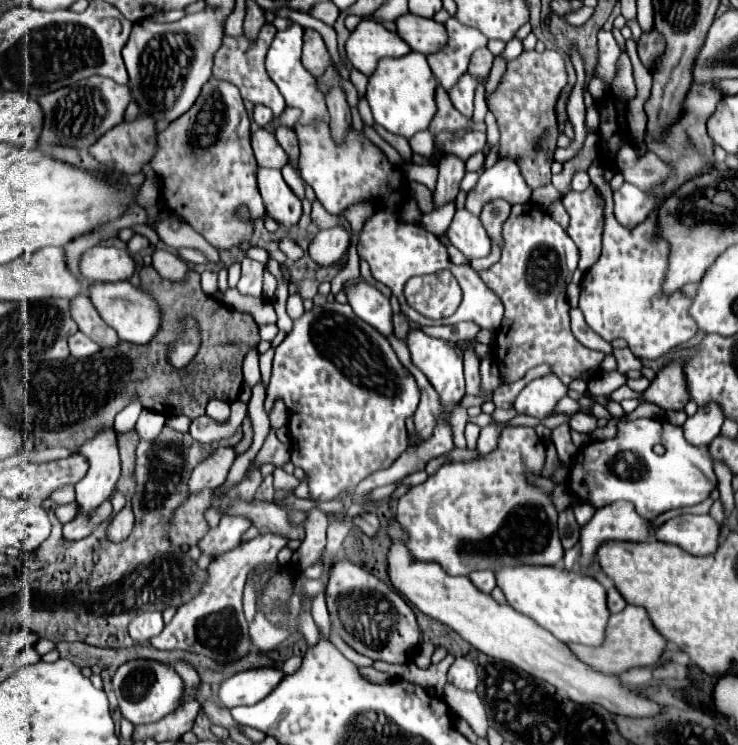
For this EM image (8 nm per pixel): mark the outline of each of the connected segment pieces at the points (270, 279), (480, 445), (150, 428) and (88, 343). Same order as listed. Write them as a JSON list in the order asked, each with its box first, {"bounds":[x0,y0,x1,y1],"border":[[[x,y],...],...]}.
[{"bounds":[263,270,277,298],"border":[[[265,270],[265,274],[263,274],[263,296],[271,298],[275,294],[275,288],[277,288],[275,276],[269,270]]]},{"bounds":[477,422,501,454],"border":[[[493,422],[493,424],[485,426],[485,428],[481,428],[479,440],[477,440],[477,450],[479,450],[481,454],[489,454],[489,452],[495,448],[495,444],[497,444],[499,432],[501,432],[501,428],[499,428],[497,422]]]},{"bounds":[135,410,165,440],"border":[[[143,410],[135,428],[137,428],[137,432],[141,434],[143,440],[155,440],[155,436],[157,436],[157,432],[161,432],[163,424],[165,424],[163,416],[159,416],[151,410]]]},{"bounds":[69,332,99,358],"border":[[[75,332],[69,336],[69,350],[71,350],[71,356],[75,358],[87,358],[87,356],[93,356],[99,350],[99,346],[85,334]]]}]

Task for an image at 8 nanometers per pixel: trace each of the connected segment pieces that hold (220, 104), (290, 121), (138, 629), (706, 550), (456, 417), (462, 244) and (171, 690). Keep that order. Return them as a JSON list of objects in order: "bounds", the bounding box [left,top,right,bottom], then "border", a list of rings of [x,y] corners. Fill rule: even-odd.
[{"bounds":[151,78,265,250],"border":[[[211,78],[203,86],[191,110],[185,112],[167,130],[159,134],[159,148],[157,148],[155,158],[151,160],[151,168],[163,180],[163,196],[169,208],[181,214],[215,248],[227,250],[235,244],[247,242],[253,232],[253,220],[265,214],[265,206],[257,190],[257,162],[255,162],[251,140],[249,140],[249,116],[243,106],[239,88],[235,88],[235,84]],[[239,204],[249,206],[251,210],[249,220],[239,220],[237,216],[233,216]]]},{"bounds":[273,108,299,128],"border":[[[287,108],[287,110],[283,112],[283,116],[281,116],[281,118],[273,120],[273,124],[275,124],[275,128],[277,128],[277,126],[287,126],[287,128],[293,128],[293,124],[295,124],[295,120],[297,120],[297,118],[299,118],[299,112],[295,112],[295,110]]]},{"bounds":[129,612,163,644],"border":[[[145,612],[137,616],[129,624],[129,636],[135,640],[135,644],[145,644],[153,636],[157,636],[163,630],[163,618],[161,612]]]},{"bounds":[655,514,721,556],"border":[[[681,514],[657,528],[655,538],[681,546],[693,556],[709,556],[719,548],[721,526],[713,516]]]},{"bounds":[449,402,467,448],"border":[[[457,402],[449,416],[451,416],[449,424],[451,424],[451,432],[453,432],[453,442],[455,442],[455,446],[465,448],[465,434],[463,434],[463,430],[465,430],[465,424],[467,424],[467,410],[461,406],[461,402]]]},{"bounds":[447,208,489,260],"border":[[[459,208],[453,216],[451,226],[447,228],[447,236],[451,244],[463,252],[467,260],[483,258],[489,254],[489,236],[479,220],[479,216],[467,212],[467,208]]]},{"bounds":[113,660,183,726],"border":[[[131,660],[117,668],[113,676],[113,690],[117,694],[123,718],[139,726],[157,722],[179,706],[179,698],[183,696],[183,680],[175,672],[175,668],[167,664],[159,664],[153,660]]]}]

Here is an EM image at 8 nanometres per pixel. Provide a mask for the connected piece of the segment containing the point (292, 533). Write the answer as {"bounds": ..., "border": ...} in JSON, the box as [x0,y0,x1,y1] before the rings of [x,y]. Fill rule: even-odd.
{"bounds":[227,502,305,540],"border":[[[235,502],[227,514],[247,514],[261,534],[277,532],[287,540],[305,538],[305,530],[299,524],[291,524],[291,520],[287,520],[287,512],[271,502]]]}

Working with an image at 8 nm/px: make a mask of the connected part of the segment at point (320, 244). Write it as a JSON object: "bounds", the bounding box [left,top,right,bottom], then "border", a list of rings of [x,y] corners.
{"bounds":[309,228,349,266],"border":[[[343,228],[321,230],[309,244],[309,256],[319,266],[331,266],[347,250],[349,236]]]}

